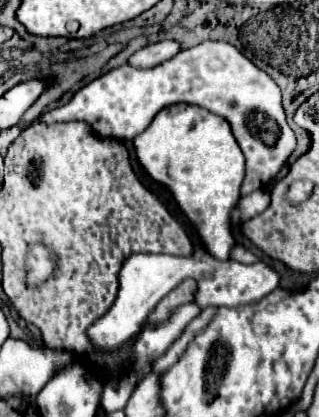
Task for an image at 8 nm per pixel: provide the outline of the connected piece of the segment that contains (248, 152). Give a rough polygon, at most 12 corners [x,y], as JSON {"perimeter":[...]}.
{"perimeter":[[226,41],[150,69],[112,69],[44,123],[78,119],[130,141],[162,107],[230,123],[240,189],[296,147],[278,85]]}

